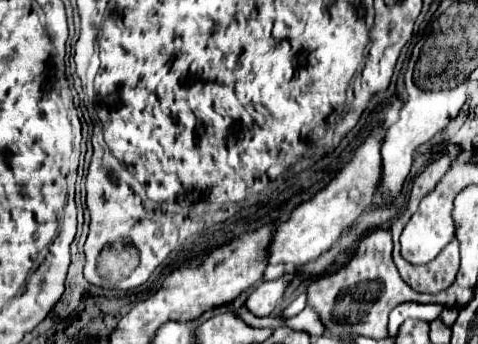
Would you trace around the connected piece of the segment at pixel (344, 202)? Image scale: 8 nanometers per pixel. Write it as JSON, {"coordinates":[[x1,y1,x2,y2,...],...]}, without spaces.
{"coordinates":[[378,126,354,152,354,158,324,190,320,190,308,202,302,202,288,220,276,226,272,242,268,246,268,264,284,264,288,270,304,266,306,262,316,260,320,254,324,254,340,238,340,234,356,222,356,218,372,204,376,196,374,190,378,188,378,180,382,176,380,142,382,128]]}

